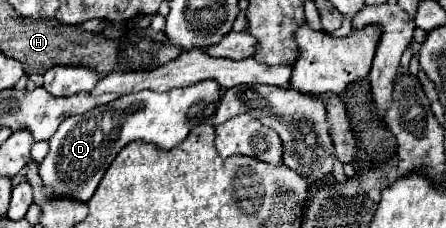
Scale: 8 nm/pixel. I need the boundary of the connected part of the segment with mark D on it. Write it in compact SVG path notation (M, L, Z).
M204 80L194 86L174 88L164 94L150 90L128 94L90 112L66 118L50 138L50 150L38 168L40 180L44 184L44 196L88 202L106 174L106 168L110 168L112 160L126 144L146 142L160 150L172 150L188 136L192 126L196 126L196 120L186 120L190 106L200 100L216 102L218 96L220 86L214 80Z

